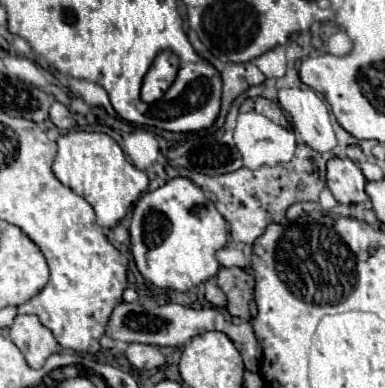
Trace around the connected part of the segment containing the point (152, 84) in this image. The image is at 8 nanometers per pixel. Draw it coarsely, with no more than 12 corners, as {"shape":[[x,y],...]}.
{"shape":[[161,52],[143,78],[141,100],[157,102],[173,84],[178,57]]}

